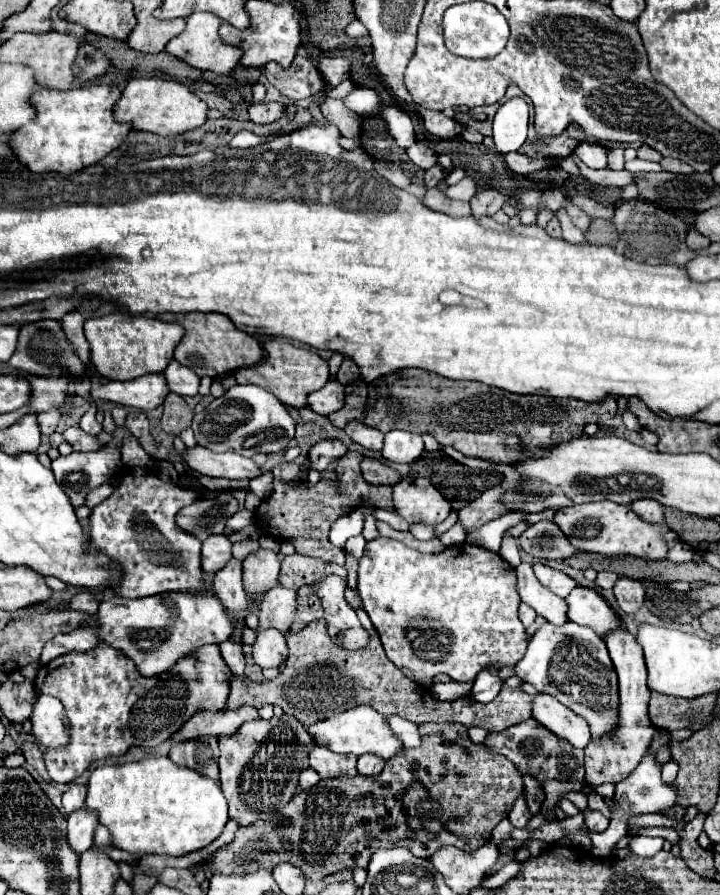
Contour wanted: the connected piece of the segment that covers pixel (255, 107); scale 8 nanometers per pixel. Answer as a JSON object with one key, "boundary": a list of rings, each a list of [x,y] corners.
{"boundary":[[[253,103],[249,107],[249,119],[255,125],[267,125],[267,123],[277,121],[283,115],[283,109],[285,107],[277,103]]]}

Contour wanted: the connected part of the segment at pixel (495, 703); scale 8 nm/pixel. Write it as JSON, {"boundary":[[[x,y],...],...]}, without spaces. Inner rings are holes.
{"boundary":[[[361,607],[356,613],[370,634],[367,647],[359,651],[347,651],[335,645],[327,633],[327,623],[323,619],[317,619],[309,623],[303,631],[295,635],[285,635],[289,645],[289,659],[275,681],[251,683],[247,679],[241,681],[233,675],[227,709],[239,709],[243,705],[251,705],[255,709],[261,709],[263,705],[279,705],[287,715],[293,715],[303,725],[313,725],[347,709],[359,705],[373,705],[373,709],[377,709],[385,717],[399,715],[417,725],[427,721],[461,723],[467,729],[483,727],[489,733],[503,731],[509,725],[517,725],[531,717],[531,695],[527,695],[521,687],[503,687],[491,703],[477,703],[471,695],[459,697],[451,703],[437,701],[429,691],[423,691],[419,683],[405,677],[401,669],[397,669],[387,659],[369,615]]]}

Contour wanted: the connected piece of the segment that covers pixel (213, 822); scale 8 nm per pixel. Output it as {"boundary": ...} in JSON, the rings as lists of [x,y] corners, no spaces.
{"boundary":[[[147,757],[127,765],[97,767],[87,785],[85,805],[109,829],[113,847],[139,857],[181,857],[199,851],[221,835],[229,819],[221,787],[191,769],[171,765],[169,757]]]}

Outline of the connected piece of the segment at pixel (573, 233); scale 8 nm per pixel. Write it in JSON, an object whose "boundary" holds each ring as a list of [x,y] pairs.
{"boundary":[[[559,209],[555,215],[557,215],[559,223],[561,223],[563,239],[565,239],[567,243],[573,243],[573,245],[581,245],[581,243],[585,243],[585,235],[583,235],[583,231],[579,231],[579,229],[569,221],[569,215],[565,213],[565,209]]]}

